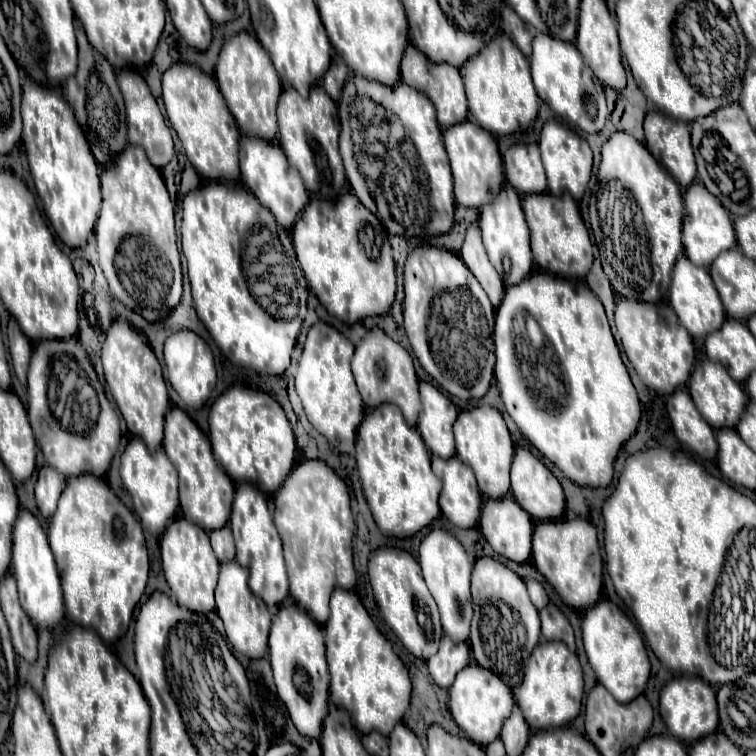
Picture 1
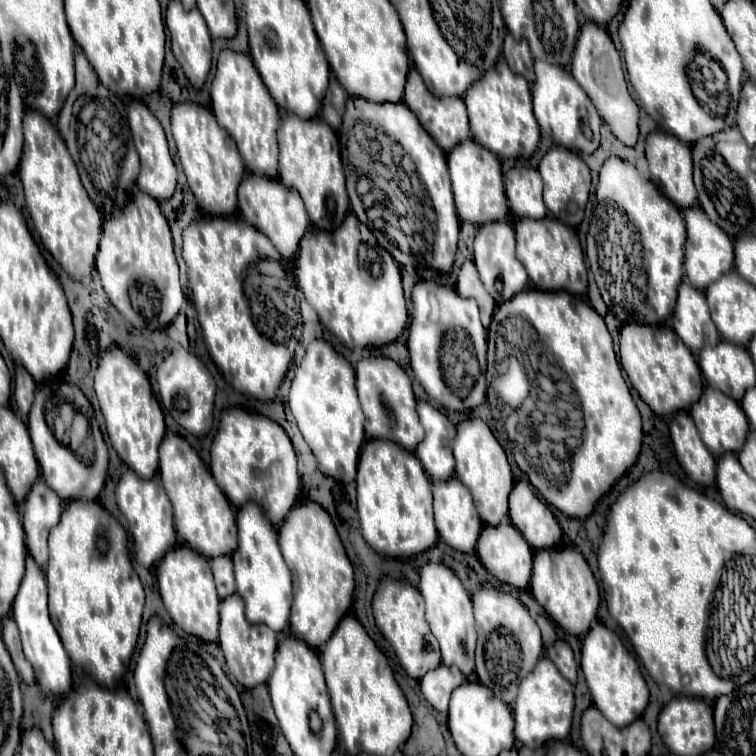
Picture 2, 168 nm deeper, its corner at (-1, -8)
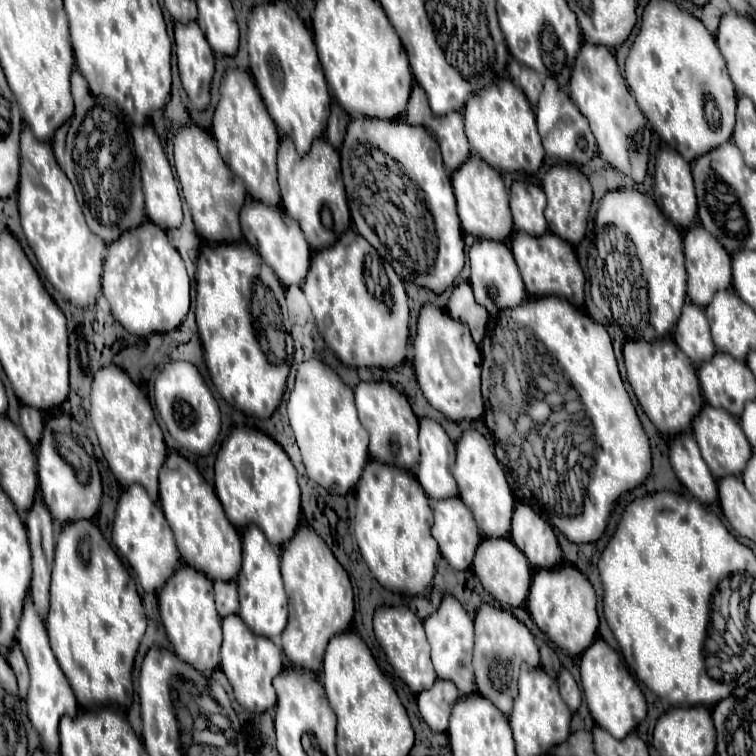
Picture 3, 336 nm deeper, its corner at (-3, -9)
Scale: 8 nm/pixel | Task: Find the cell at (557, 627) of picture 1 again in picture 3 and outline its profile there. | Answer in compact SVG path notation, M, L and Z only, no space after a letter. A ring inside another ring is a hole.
M563 669L563 671L559 673L557 683L559 683L559 693L561 693L565 705L569 707L569 711L571 711L571 713L577 713L577 709L579 709L579 705L581 705L581 691L579 691L573 675L571 675L567 669Z

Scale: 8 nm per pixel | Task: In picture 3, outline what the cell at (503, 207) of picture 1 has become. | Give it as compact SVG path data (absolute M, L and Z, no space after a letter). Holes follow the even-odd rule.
M477 239L469 251L469 263L475 267L473 275L479 275L485 285L497 289L495 305L499 309L511 309L525 301L527 293L519 269L505 243Z

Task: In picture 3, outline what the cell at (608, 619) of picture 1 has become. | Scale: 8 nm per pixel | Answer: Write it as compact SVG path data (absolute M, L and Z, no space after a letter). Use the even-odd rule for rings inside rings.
M597 639L581 657L579 663L581 669L581 683L583 683L583 693L587 707L591 711L591 717L601 729L607 733L613 733L613 737L621 739L627 733L631 733L647 715L647 703L645 697L627 671L625 663L621 661L619 653L613 651L603 639Z

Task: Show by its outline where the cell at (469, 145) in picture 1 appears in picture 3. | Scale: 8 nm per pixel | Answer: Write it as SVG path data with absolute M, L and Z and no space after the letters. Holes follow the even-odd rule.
M471 155L459 169L451 173L451 185L465 233L491 241L505 241L511 235L513 219L509 211L509 193L501 181L501 175L491 165L481 161L481 157Z

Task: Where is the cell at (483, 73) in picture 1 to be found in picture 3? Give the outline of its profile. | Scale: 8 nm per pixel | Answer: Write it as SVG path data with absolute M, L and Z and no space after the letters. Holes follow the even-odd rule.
M499 79L477 95L471 95L465 105L465 135L469 139L471 151L479 155L485 163L493 165L499 173L515 173L525 171L535 175L543 163L545 149L541 145L535 113L519 87L515 87L509 79Z

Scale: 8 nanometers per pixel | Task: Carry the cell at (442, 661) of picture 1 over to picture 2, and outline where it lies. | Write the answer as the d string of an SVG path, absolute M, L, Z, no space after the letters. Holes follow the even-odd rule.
M441 664L439 668L435 668L435 670L427 672L427 676L423 676L421 692L435 710L447 712L451 692L457 686L461 686L465 680L467 678L463 676L463 672L459 672L459 668L447 668L445 664Z

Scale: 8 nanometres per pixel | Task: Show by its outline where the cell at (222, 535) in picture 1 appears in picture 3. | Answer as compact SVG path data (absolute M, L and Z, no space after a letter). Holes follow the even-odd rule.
M215 581L215 603L217 603L217 613L219 617L227 617L237 613L237 585L231 583L223 583L223 581Z

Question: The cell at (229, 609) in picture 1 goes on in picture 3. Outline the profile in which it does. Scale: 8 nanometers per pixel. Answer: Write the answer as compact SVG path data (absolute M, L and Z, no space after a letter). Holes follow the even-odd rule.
M229 615L221 621L223 643L221 643L221 671L233 687L235 701L253 713L265 713L277 703L277 693L273 689L273 679L283 671L283 655L267 637L257 637L245 629L239 615Z

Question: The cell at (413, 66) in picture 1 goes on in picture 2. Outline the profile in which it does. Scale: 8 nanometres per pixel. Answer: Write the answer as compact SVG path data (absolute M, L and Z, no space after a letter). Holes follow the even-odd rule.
M415 68L409 70L407 74L407 84L405 84L405 96L403 102L419 116L419 122L423 124L423 128L435 138L435 142L449 152L453 146L457 146L459 142L469 138L469 124L467 124L467 108L463 104L463 100L459 96L431 96L431 92L427 92L423 78L419 76L419 72L415 72Z

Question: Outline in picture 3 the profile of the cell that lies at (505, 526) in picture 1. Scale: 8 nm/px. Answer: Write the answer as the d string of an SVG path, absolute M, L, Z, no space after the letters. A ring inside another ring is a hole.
M505 537L499 539L483 539L481 545L477 547L475 559L473 559L473 573L481 581L487 593L499 601L503 609L515 609L525 603L529 583L531 583L531 567L525 559L525 555Z

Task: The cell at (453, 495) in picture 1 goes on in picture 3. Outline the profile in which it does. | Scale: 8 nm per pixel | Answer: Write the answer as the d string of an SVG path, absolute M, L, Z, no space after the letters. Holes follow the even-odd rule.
M459 497L431 501L431 507L435 513L431 533L439 545L441 555L457 571L469 569L475 549L481 543L481 535L471 511Z

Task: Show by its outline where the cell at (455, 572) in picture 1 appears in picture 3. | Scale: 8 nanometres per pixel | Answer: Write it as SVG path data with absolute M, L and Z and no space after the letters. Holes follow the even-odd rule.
M445 595L439 609L425 621L425 633L431 647L431 663L439 679L453 681L457 685L459 695L471 695L475 691L475 677L473 677L473 619L467 615L463 605L451 597Z

